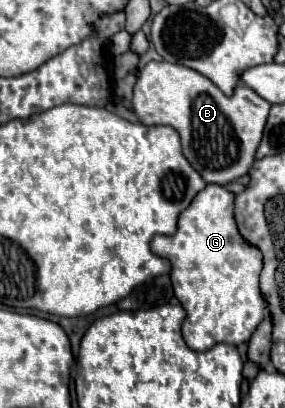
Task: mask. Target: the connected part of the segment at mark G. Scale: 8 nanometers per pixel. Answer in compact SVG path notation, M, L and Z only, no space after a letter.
M207 184L181 212L181 222L173 236L155 236L151 250L171 262L171 282L175 296L187 310L183 338L191 350L209 350L215 344L239 346L265 318L267 302L259 290L263 254L247 244L239 234L233 216L235 194L225 186Z

